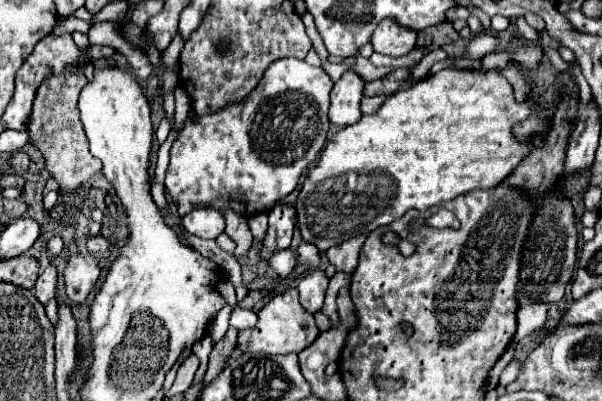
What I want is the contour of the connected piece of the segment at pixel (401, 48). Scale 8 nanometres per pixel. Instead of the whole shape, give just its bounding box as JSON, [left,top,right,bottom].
[372,19,416,57]

